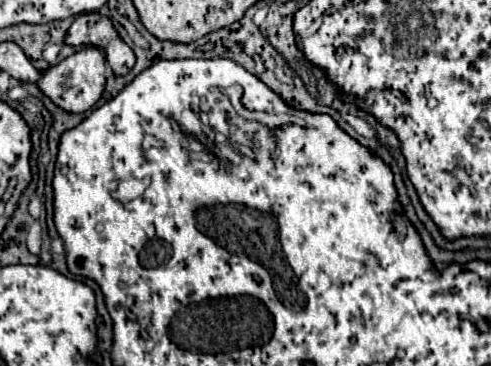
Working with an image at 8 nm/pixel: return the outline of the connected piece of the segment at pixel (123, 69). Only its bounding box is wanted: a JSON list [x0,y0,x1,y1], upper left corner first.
[106,45,136,75]

